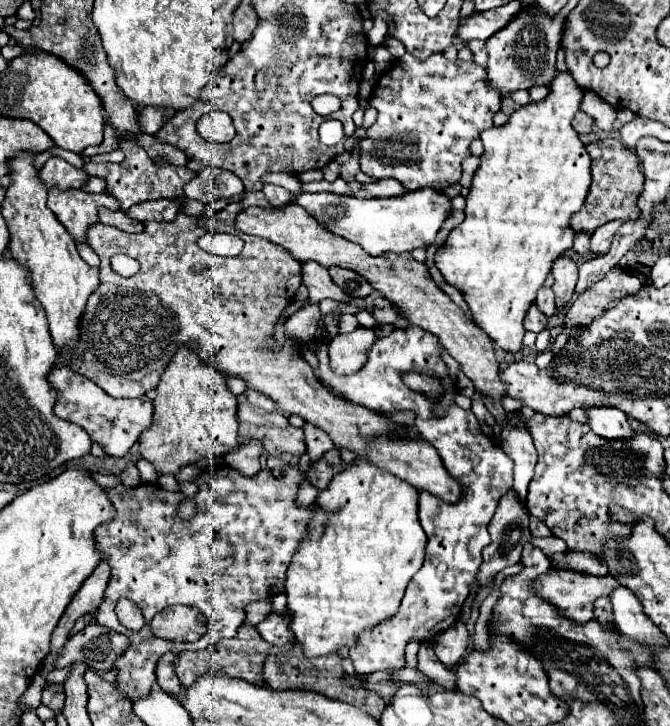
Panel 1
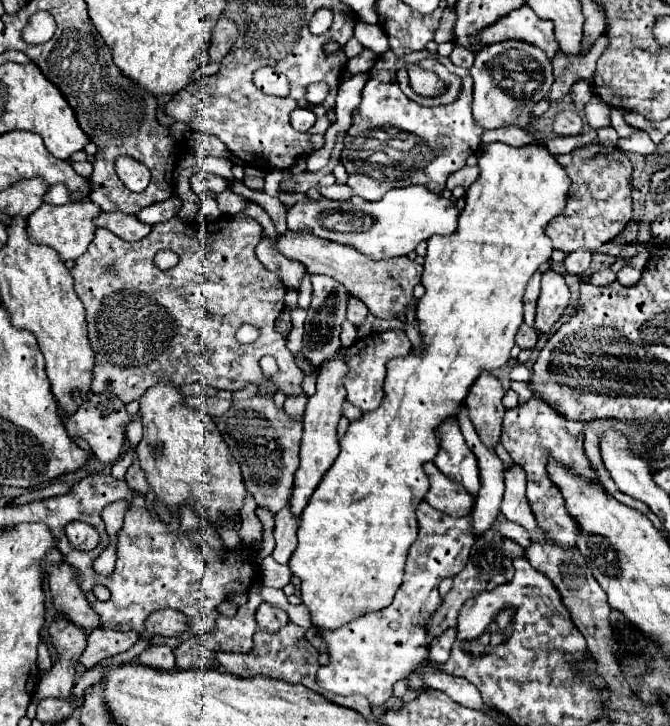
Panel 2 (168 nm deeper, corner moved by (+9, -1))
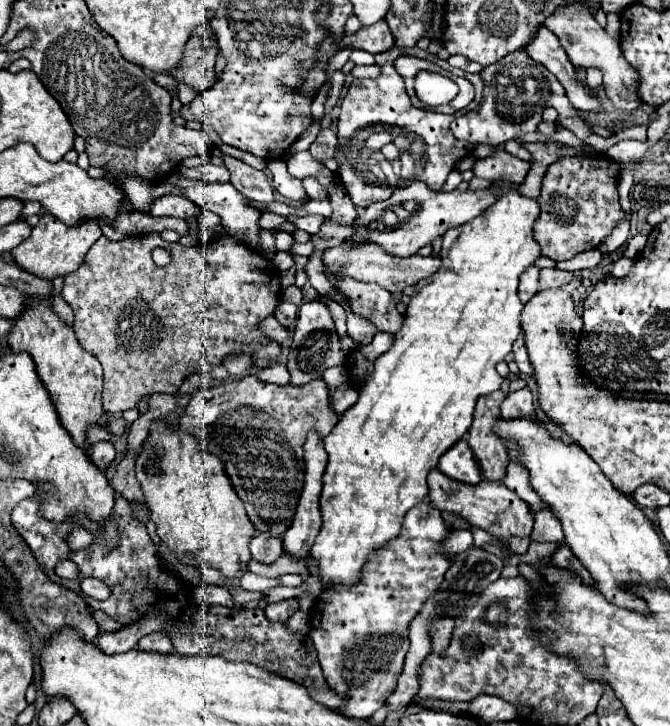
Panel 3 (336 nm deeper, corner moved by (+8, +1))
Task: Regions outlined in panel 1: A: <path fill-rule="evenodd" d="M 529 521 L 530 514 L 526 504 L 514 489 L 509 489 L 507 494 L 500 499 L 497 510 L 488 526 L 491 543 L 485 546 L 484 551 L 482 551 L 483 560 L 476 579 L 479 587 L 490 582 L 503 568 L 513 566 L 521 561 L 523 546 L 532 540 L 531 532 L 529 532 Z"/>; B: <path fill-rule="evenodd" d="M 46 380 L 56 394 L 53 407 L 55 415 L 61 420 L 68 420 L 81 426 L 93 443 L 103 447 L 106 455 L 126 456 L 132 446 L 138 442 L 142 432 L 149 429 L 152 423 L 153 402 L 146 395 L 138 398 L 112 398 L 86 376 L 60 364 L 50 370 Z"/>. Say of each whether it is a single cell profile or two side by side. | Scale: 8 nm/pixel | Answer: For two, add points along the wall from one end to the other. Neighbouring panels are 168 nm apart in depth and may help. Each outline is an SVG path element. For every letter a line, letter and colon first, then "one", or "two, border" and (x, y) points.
A: one
B: one

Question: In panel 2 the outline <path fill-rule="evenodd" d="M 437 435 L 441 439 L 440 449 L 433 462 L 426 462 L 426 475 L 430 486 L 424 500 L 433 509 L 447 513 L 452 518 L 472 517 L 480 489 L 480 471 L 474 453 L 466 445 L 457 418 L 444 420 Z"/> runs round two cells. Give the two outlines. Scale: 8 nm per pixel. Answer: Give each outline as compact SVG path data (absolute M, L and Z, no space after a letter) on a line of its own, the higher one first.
M457 418L444 420L437 435L441 439L440 449L433 459L437 469L451 481L457 481L473 496L480 489L480 471L474 453L466 445Z
M426 462L426 475L430 486L424 500L428 505L452 518L472 517L477 496L444 476L433 462Z

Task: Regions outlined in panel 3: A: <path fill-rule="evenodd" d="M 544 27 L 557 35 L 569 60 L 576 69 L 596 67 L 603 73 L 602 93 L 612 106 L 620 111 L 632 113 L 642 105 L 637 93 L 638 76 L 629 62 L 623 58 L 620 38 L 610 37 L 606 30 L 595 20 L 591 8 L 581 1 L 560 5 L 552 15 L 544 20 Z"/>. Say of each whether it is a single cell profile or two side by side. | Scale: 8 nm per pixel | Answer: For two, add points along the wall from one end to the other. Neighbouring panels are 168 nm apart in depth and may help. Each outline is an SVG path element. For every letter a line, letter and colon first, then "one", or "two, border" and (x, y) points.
A: one

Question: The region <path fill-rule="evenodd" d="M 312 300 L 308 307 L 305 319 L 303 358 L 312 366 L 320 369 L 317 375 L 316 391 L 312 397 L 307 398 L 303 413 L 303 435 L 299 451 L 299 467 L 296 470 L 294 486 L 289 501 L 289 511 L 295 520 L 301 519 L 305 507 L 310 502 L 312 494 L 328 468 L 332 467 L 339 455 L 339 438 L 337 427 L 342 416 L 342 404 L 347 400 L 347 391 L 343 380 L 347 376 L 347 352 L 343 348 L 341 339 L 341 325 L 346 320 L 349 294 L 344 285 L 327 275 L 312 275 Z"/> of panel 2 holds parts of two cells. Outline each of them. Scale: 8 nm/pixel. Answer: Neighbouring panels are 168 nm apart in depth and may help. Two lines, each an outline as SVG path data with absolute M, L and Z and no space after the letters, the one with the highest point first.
M312 275L312 300L308 307L305 319L304 347L302 347L303 358L312 366L320 368L325 361L331 361L333 357L343 348L341 339L341 325L346 320L347 303L349 294L344 285L327 275Z
M341 348L336 357L331 361L325 361L319 368L317 375L316 391L312 397L307 398L307 404L303 413L303 435L301 449L299 451L299 467L296 470L294 486L289 501L289 511L295 520L301 519L305 507L310 502L312 494L322 478L325 477L328 468L332 467L339 455L339 438L337 427L342 416L342 404L347 400L347 391L343 380L347 376L347 352L348 348Z

